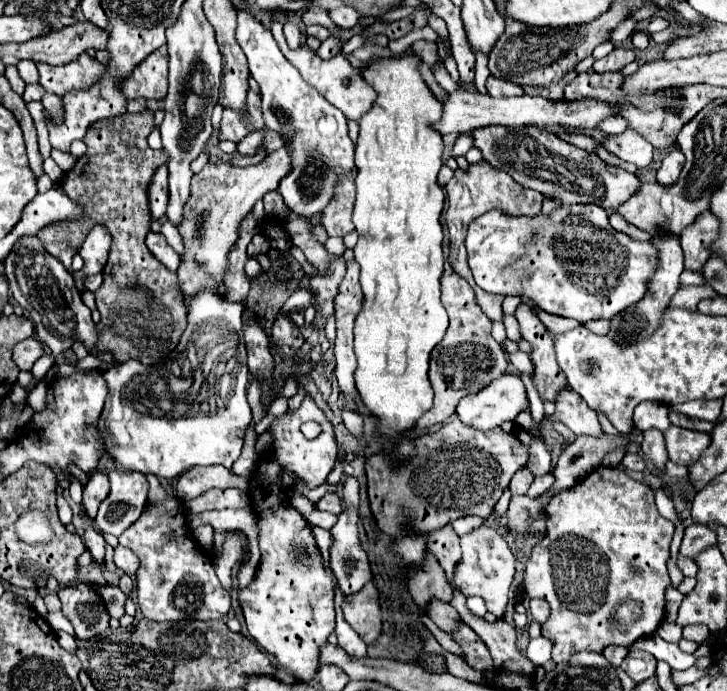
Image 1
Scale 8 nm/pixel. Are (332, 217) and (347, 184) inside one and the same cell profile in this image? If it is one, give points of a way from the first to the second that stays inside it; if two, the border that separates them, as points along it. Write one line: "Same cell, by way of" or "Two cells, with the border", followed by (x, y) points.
Same cell, by way of (330, 215)

